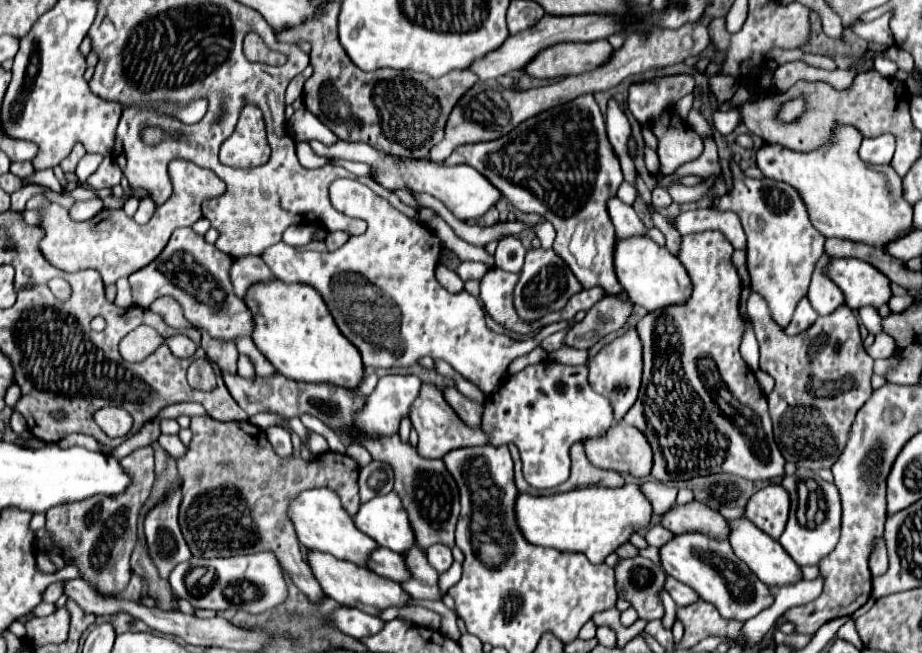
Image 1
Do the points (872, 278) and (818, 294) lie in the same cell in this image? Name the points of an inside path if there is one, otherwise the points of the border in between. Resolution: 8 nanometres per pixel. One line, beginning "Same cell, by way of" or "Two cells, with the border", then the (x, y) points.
Two cells, with the border (833, 258), (829, 266), (827, 266), (827, 274), (830, 276), (830, 279), (833, 279), (834, 283), (838, 285), (839, 290), (843, 291), (844, 302)

